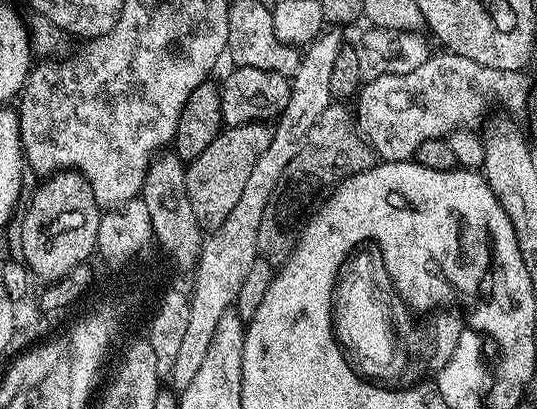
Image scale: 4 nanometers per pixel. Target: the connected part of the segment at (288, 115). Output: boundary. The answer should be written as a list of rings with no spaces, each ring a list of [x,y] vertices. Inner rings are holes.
[[[329,31],[319,33],[316,40],[305,46],[296,71],[292,74],[288,107],[284,107],[281,117],[277,118],[273,126],[274,134],[272,143],[268,143],[268,151],[264,151],[264,155],[256,159],[256,167],[252,167],[252,176],[248,178],[248,184],[244,186],[236,207],[232,207],[232,215],[228,215],[228,219],[224,219],[224,223],[220,223],[220,227],[203,240],[202,254],[192,275],[195,277],[194,290],[189,290],[188,293],[188,335],[184,335],[181,342],[172,374],[175,390],[181,391],[188,383],[192,383],[196,371],[200,371],[200,366],[204,363],[208,347],[212,344],[216,323],[220,323],[222,316],[231,312],[232,306],[237,302],[240,287],[244,287],[244,279],[248,276],[248,267],[252,267],[259,256],[258,236],[260,219],[264,219],[264,207],[268,207],[268,199],[272,191],[276,191],[288,163],[296,159],[308,131],[312,131],[316,119],[320,119],[320,115],[324,115],[324,111],[332,103],[332,67],[336,67],[336,55],[340,55],[342,48],[344,41]]]

